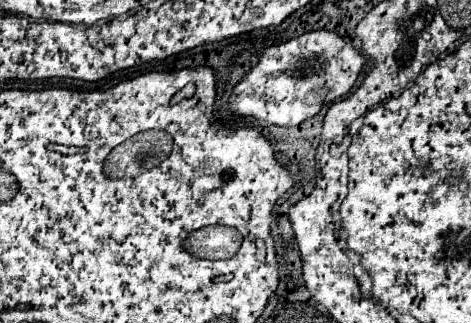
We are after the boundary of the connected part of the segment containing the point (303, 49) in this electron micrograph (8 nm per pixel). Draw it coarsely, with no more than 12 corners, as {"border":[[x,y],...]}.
{"border":[[335,32],[267,48],[229,106],[299,126],[367,60]]}

